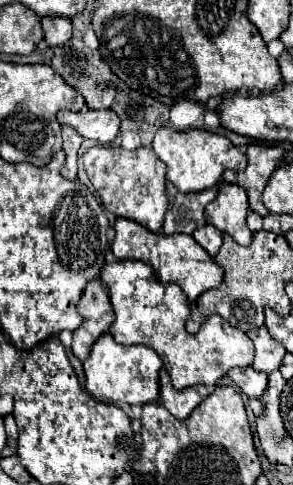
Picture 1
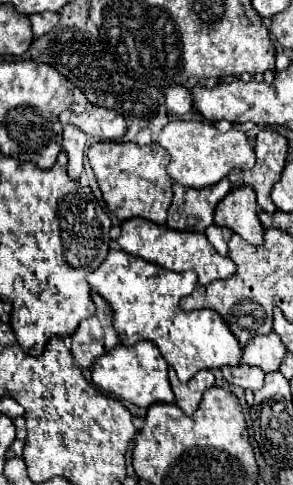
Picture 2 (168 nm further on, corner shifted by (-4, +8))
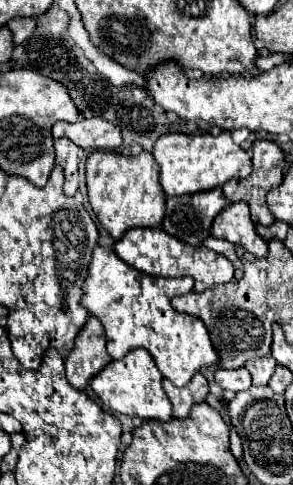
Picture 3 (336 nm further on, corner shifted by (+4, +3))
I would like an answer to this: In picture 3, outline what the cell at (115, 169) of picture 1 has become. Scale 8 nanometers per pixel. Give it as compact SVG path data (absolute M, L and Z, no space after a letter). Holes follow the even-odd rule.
M94 151L86 161L86 187L88 187L88 199L90 207L100 221L100 225L112 235L114 241L118 241L124 231L134 227L160 227L164 213L166 213L166 193L160 185L160 171L152 157L152 153L142 151L138 157L124 157L120 153L112 151Z

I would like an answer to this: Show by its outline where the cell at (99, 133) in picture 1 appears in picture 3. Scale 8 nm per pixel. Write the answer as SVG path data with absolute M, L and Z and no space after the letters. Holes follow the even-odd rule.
M82 119L76 123L64 123L58 121L52 127L54 139L68 137L72 143L76 143L80 149L118 149L122 145L122 135L116 125L100 119Z

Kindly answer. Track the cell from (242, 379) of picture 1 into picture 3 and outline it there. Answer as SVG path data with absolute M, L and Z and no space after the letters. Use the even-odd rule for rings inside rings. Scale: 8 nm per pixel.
M216 369L214 373L214 379L216 383L222 387L222 389L230 389L234 393L238 391L246 391L252 387L252 379L250 379L250 373L248 369L232 369L232 371L226 371L226 369Z

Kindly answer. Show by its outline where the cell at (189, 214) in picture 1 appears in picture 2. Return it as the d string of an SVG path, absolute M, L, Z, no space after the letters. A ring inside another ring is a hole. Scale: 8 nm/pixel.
M228 178L220 180L212 188L184 188L182 184L174 184L174 198L168 208L166 226L172 230L204 232L214 224L214 208L230 188Z

